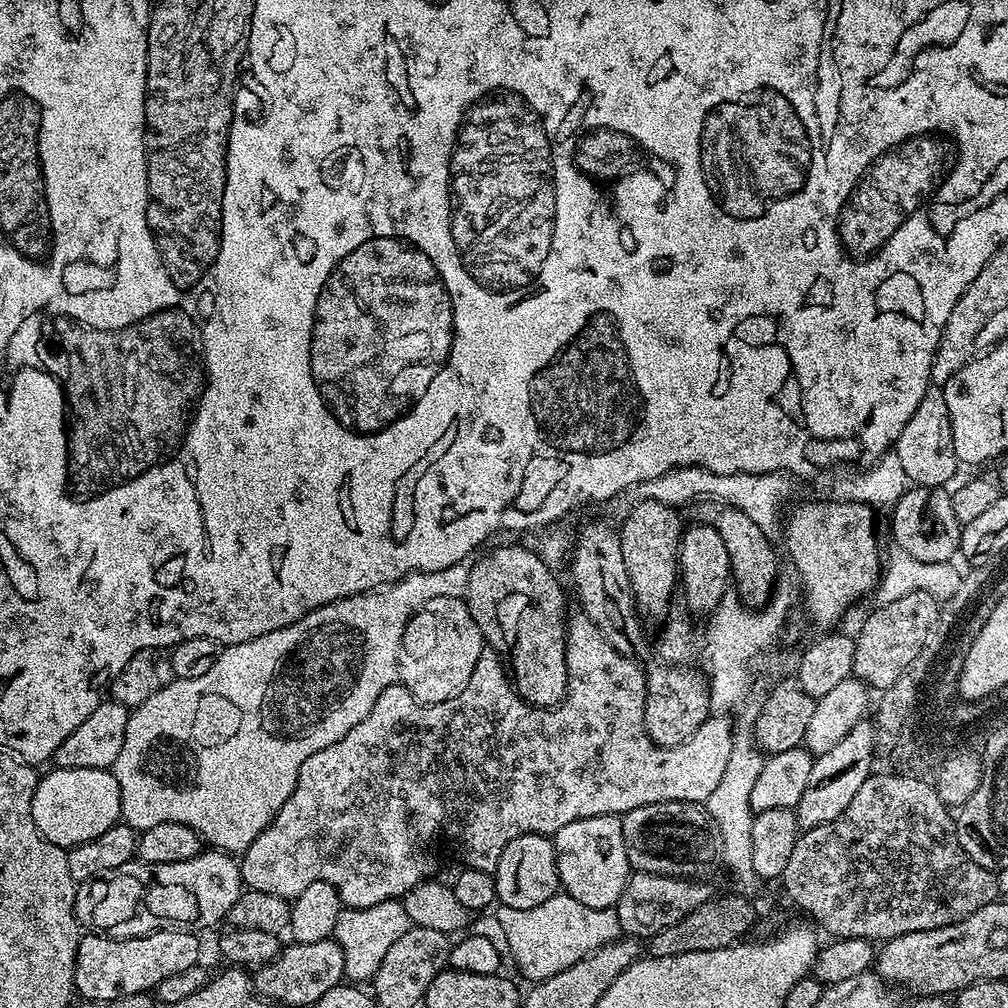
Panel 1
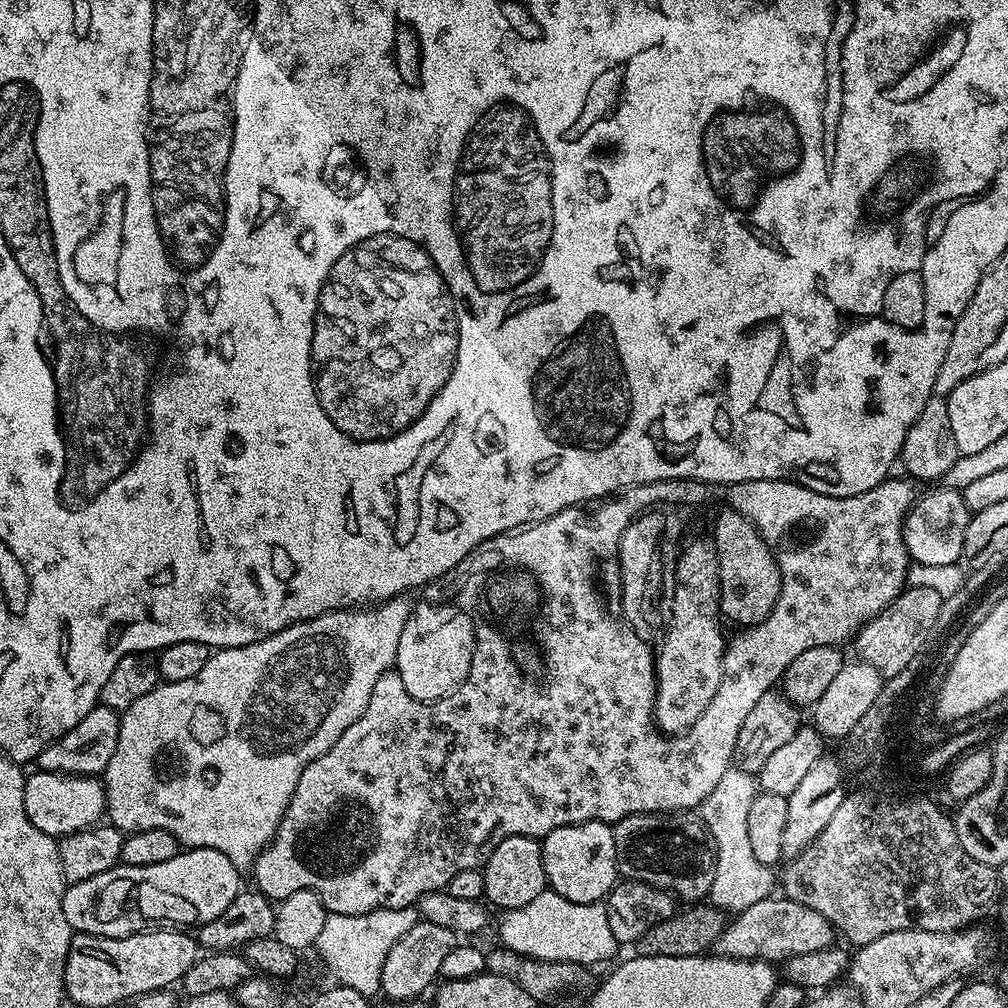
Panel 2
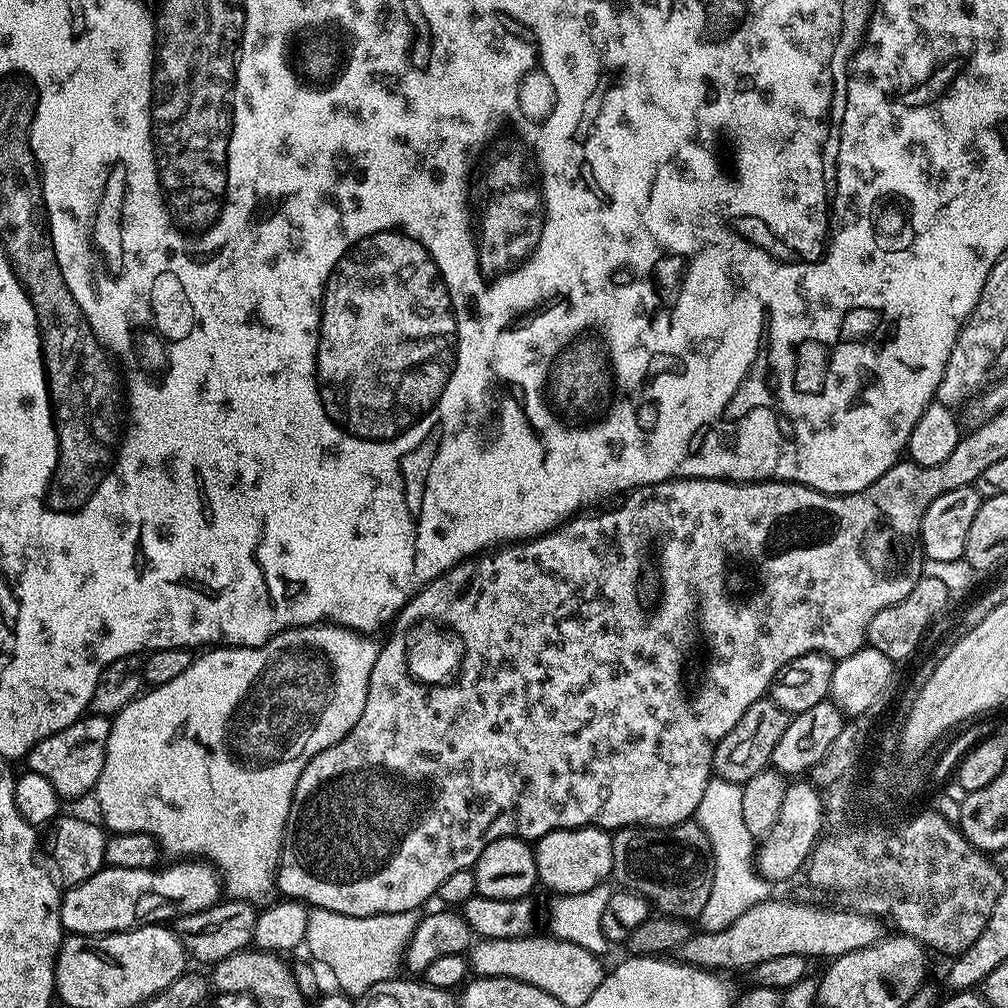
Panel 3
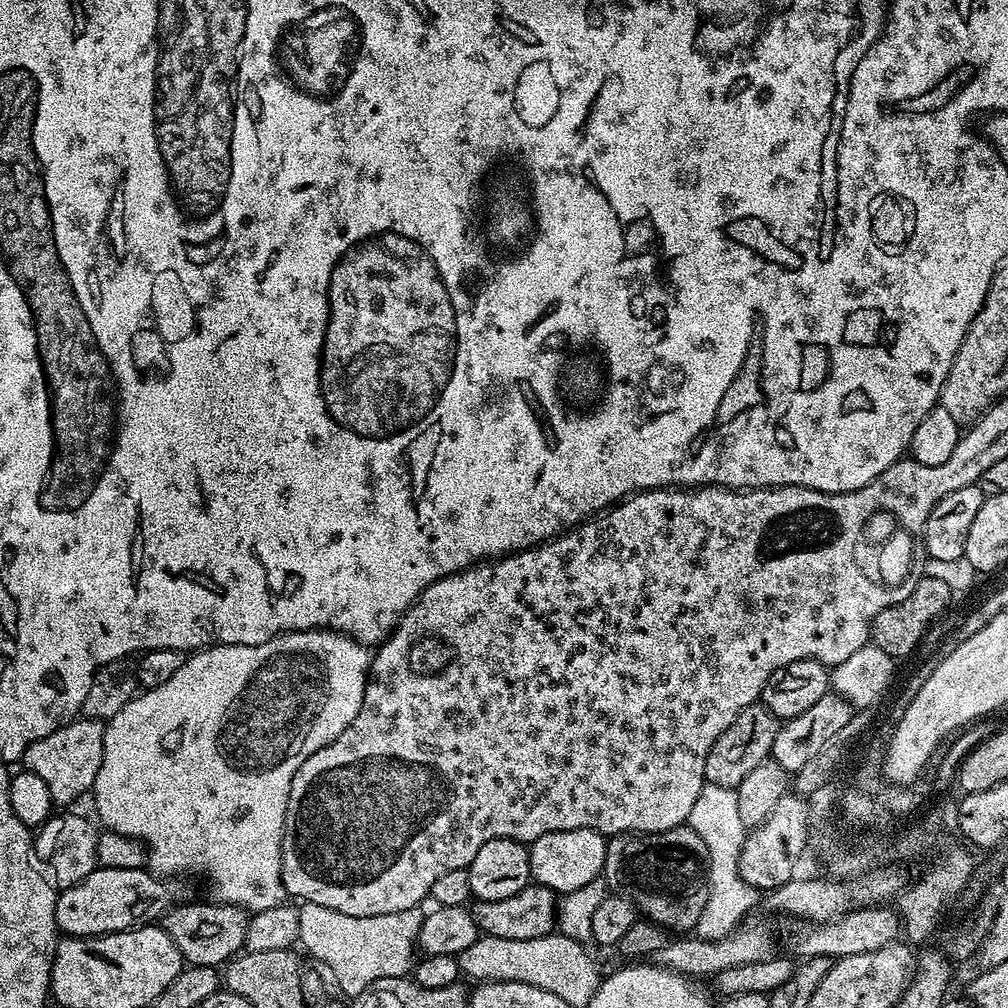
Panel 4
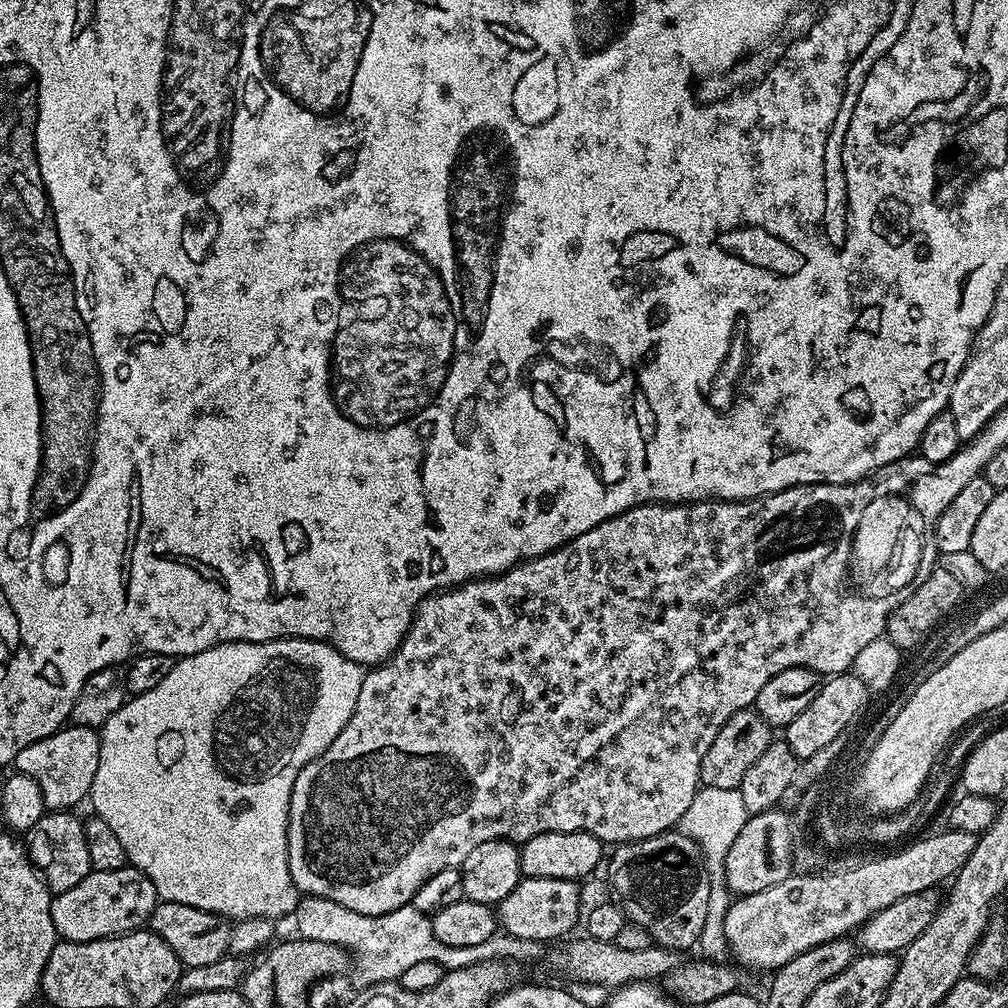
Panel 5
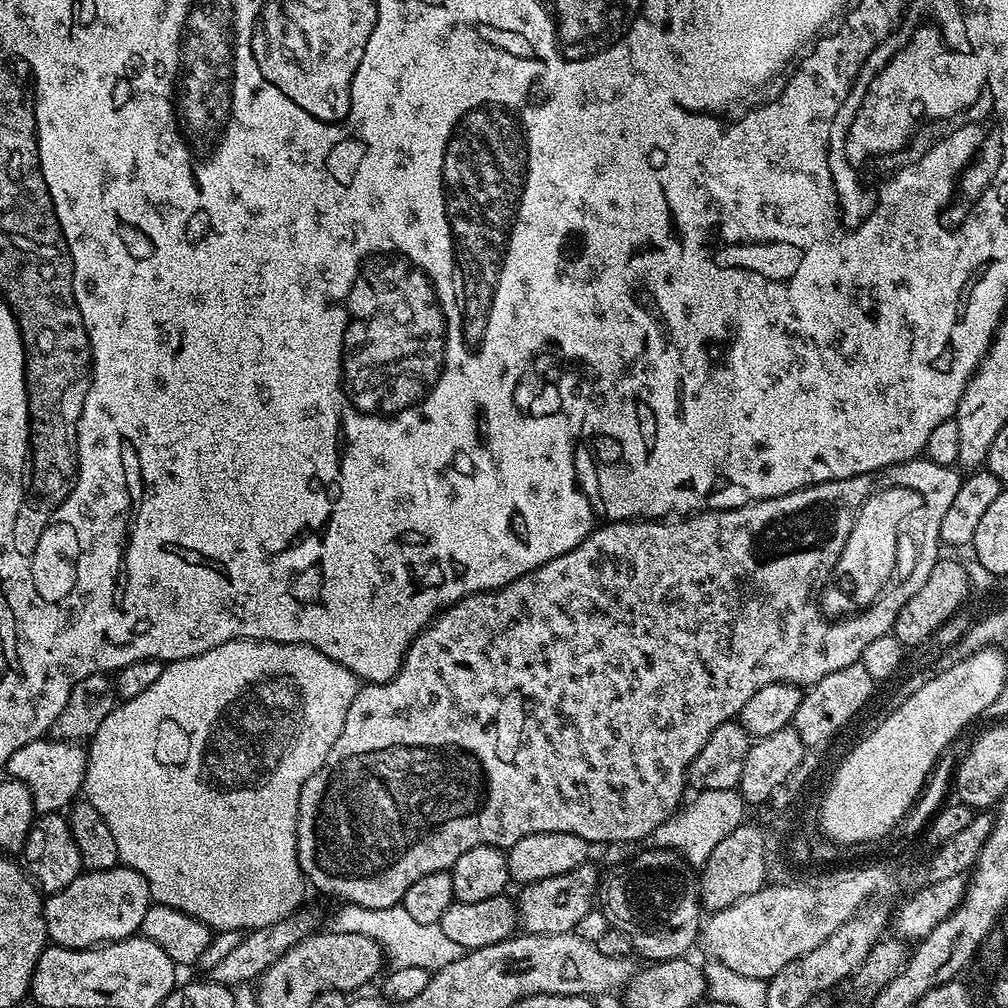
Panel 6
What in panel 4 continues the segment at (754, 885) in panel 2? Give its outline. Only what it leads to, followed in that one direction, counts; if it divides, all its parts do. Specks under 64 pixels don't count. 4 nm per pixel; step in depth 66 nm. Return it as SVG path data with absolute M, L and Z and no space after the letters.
M705 783L704 789L698 794L698 802L694 802L694 810L690 810L686 821L687 827L692 828L694 834L698 834L698 838L702 838L702 842L706 842L708 851L708 908L702 910L702 918L698 918L694 929L695 935L700 936L703 940L717 940L730 935L749 915L747 912L759 902L760 896L762 896L761 889L751 888L740 876L740 855L746 829L742 824L741 815L738 814L738 800L737 789Z

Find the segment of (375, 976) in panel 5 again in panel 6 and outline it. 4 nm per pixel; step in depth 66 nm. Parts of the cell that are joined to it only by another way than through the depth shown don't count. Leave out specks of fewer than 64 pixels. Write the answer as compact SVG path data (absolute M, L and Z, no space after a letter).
M345 903L334 918L333 929L342 933L366 934L380 944L391 969L419 966L429 972L441 969L462 958L468 951L443 933L440 924L417 922L401 904L368 908Z

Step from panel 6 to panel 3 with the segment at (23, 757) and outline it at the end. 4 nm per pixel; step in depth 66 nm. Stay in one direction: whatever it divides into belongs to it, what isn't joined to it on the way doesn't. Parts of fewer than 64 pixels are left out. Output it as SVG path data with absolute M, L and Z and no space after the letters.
M95 714L85 715L75 720L66 730L58 730L58 734L50 734L50 738L42 738L31 748L26 757L27 771L42 774L50 786L62 798L68 796L84 796L95 789L98 774L102 774L102 762L106 762L106 744L110 738L112 721L107 716Z

